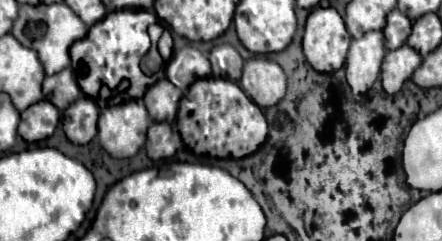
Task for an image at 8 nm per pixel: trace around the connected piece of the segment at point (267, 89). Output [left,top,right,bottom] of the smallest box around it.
[240,57,286,109]

